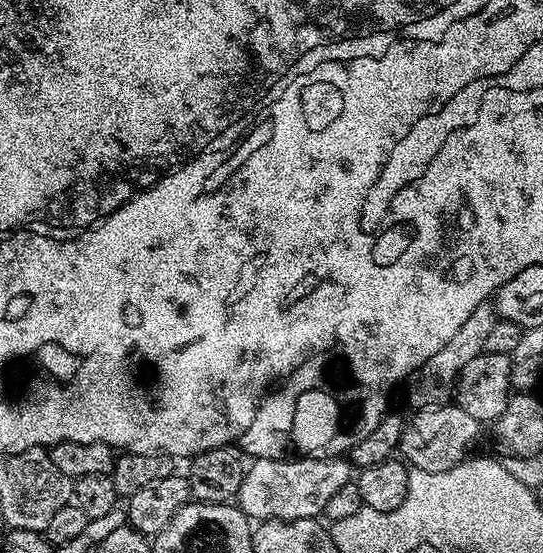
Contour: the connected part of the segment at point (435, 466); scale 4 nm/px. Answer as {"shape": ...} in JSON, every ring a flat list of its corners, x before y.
{"shape":[[430,405,414,410,413,420,401,428,399,455,412,470,423,473,443,473,455,469,455,465,470,458,473,446,481,435,482,424,471,417,461,407,450,405]]}

